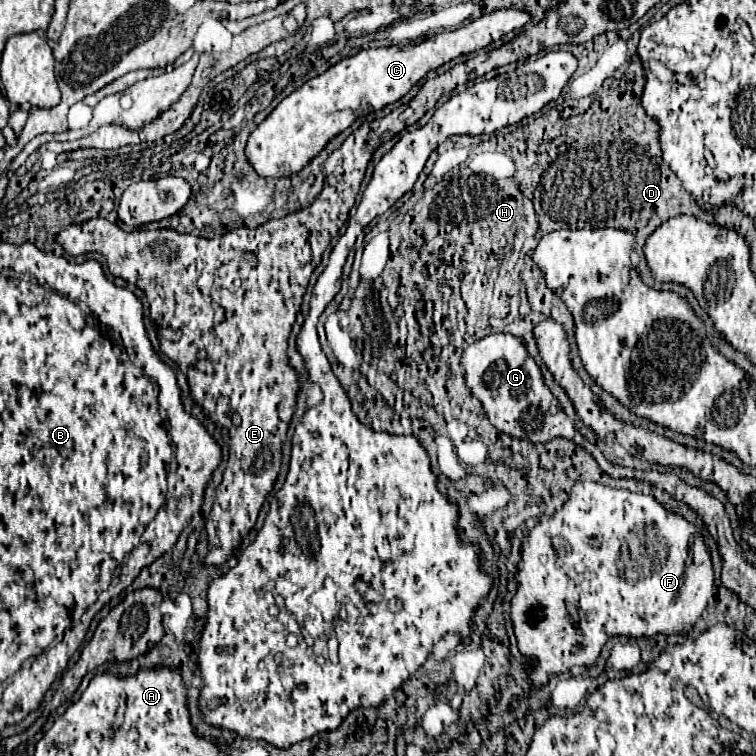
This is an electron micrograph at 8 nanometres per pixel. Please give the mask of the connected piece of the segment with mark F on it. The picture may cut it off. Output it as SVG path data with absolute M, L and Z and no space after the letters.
M576 482L570 490L568 502L562 506L560 512L556 512L552 518L542 520L524 540L522 548L522 562L520 562L520 572L518 572L518 590L516 596L512 598L512 622L514 622L514 632L518 638L518 648L526 656L534 656L534 670L532 670L532 682L536 686L546 684L552 674L568 672L572 666L590 666L596 662L602 646L610 636L652 636L652 634L674 634L682 630L690 630L696 622L696 618L704 612L708 606L708 600L714 592L714 568L710 560L710 550L704 542L704 538L698 534L696 526L688 522L684 516L676 514L674 510L662 506L652 494L636 494L628 490L616 490L610 486L602 486L598 482Z

